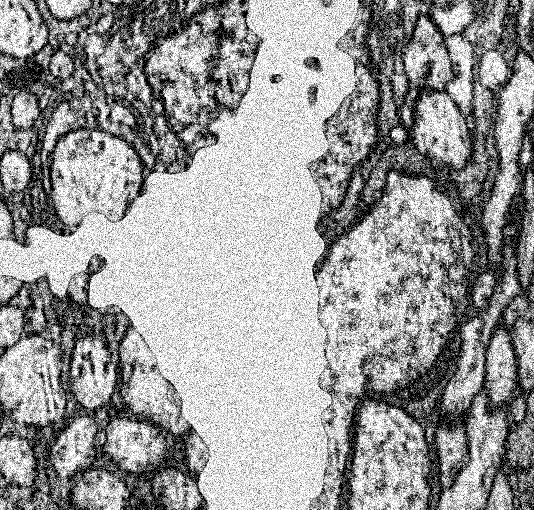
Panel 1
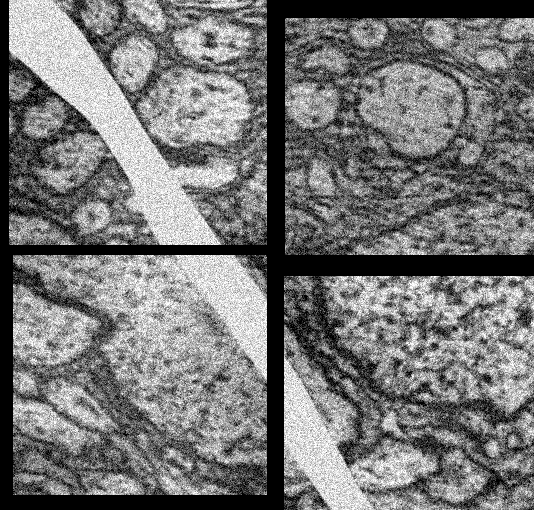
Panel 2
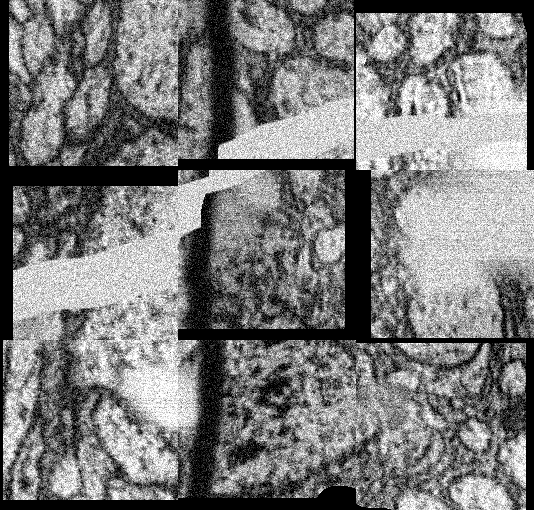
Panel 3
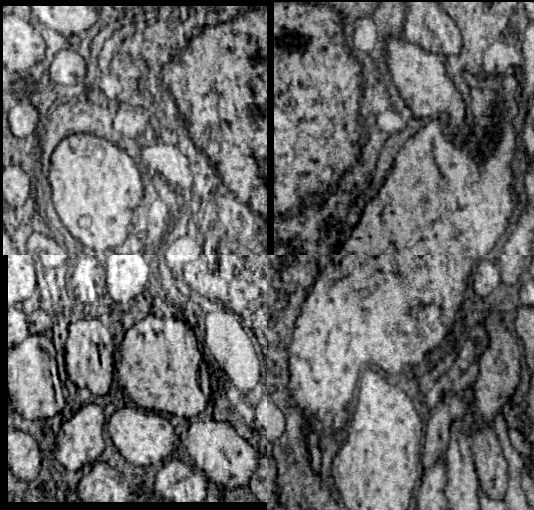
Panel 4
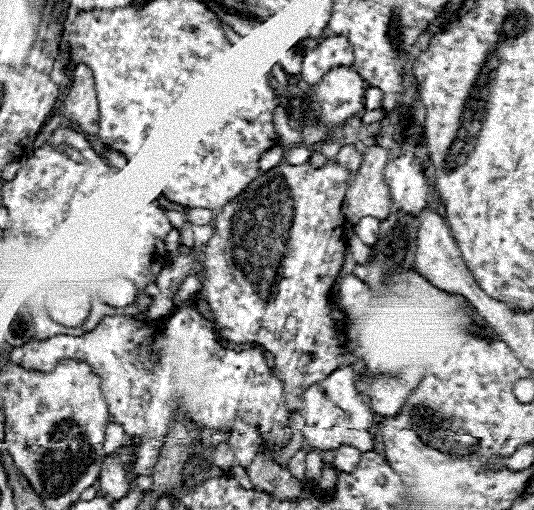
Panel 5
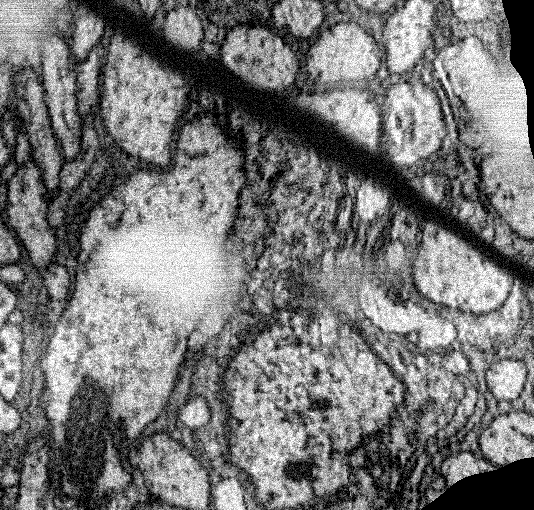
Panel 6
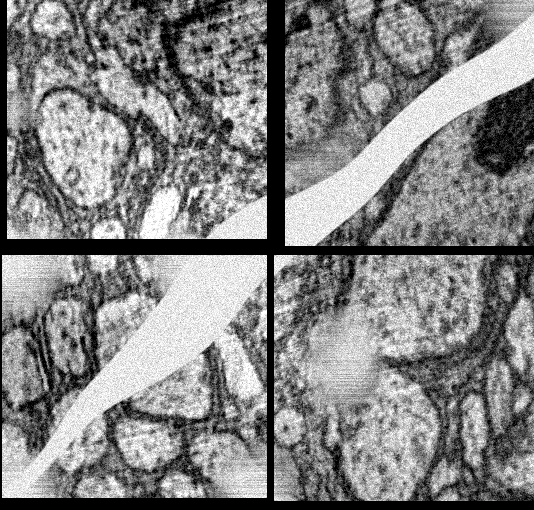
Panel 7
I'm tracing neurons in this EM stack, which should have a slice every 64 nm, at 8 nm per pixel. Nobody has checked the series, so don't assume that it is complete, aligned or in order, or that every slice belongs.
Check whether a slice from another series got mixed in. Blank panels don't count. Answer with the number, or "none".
5

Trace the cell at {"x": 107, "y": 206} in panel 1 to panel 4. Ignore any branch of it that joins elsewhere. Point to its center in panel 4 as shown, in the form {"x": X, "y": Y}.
{"x": 91, "y": 177}

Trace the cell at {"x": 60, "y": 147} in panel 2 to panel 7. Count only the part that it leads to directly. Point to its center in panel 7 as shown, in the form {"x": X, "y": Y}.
{"x": 221, "y": 457}

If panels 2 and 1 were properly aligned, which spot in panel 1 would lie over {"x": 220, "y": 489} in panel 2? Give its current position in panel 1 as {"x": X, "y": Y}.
{"x": 503, "y": 238}

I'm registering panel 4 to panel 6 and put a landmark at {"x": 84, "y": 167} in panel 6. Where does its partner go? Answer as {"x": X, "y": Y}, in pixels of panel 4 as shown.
{"x": 441, "y": 380}

